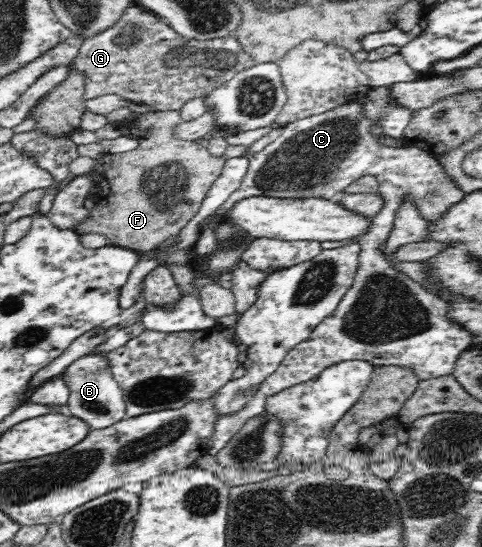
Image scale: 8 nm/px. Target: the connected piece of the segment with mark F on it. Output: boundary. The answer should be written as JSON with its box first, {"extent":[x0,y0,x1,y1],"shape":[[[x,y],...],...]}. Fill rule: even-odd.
{"extent":[73,110,226,253],"shape":[[[178,110],[150,111],[145,113],[131,113],[132,119],[124,130],[132,123],[133,127],[146,131],[145,136],[137,138],[139,146],[126,153],[111,154],[111,168],[101,175],[101,181],[97,184],[103,191],[99,195],[97,205],[91,209],[89,217],[73,227],[77,235],[86,233],[103,234],[107,238],[108,245],[130,248],[142,253],[154,250],[167,238],[177,235],[182,227],[199,211],[199,208],[213,186],[213,182],[221,175],[226,160],[223,156],[214,157],[208,149],[197,141],[184,141],[178,139],[175,129],[182,123]]]}

